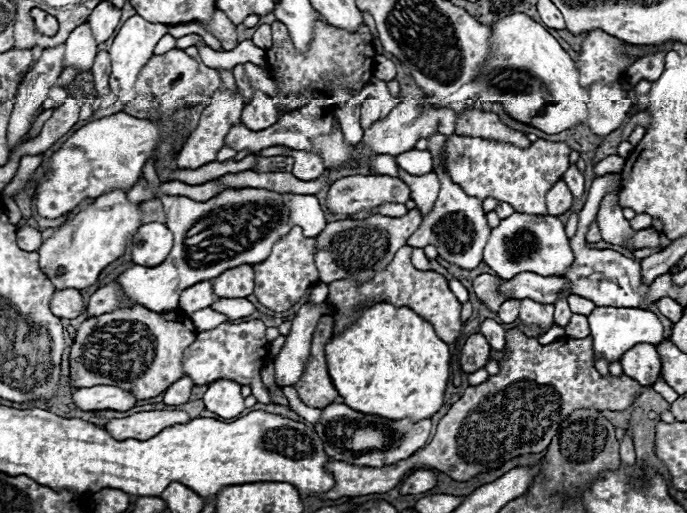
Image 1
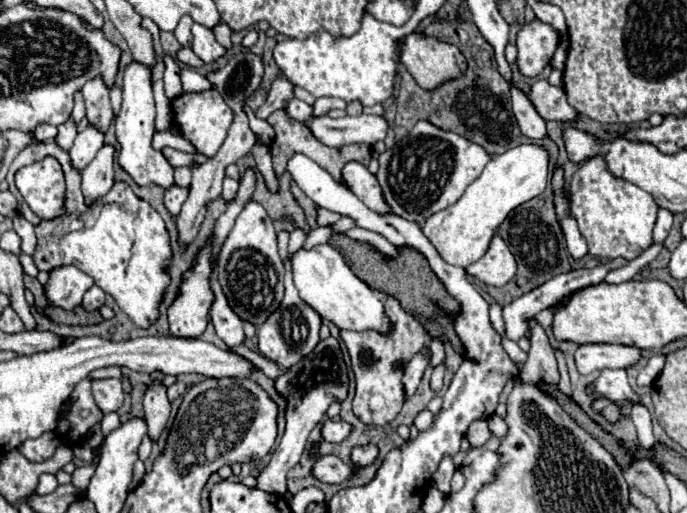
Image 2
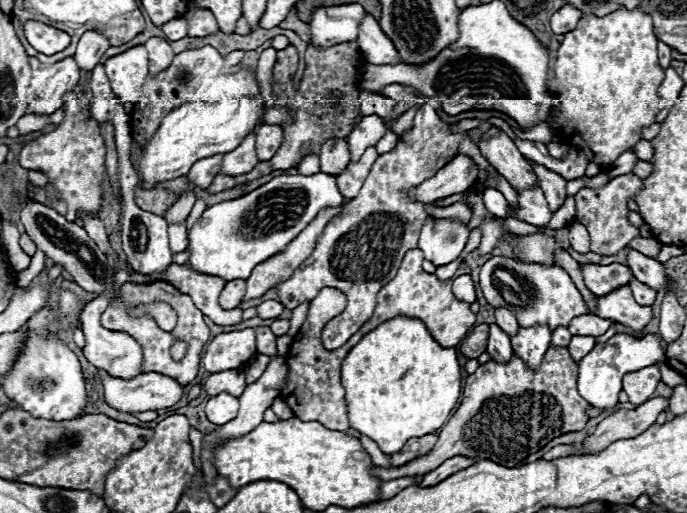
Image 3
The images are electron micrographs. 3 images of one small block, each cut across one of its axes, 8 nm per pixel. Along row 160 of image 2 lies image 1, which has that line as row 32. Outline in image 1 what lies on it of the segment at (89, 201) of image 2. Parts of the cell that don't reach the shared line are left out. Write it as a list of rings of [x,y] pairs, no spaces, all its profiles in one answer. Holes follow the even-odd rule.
[[[100,2],[100,4],[92,10],[92,14],[90,14],[90,18],[88,18],[88,26],[90,26],[92,34],[94,34],[96,44],[106,42],[106,40],[114,34],[116,26],[118,26],[118,22],[120,22],[120,14],[122,14],[120,8],[112,6],[110,2]]]

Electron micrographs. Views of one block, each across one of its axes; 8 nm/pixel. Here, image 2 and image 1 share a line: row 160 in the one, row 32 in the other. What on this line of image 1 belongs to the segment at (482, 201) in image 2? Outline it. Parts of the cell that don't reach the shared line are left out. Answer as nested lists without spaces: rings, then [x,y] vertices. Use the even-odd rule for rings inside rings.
[[[514,12],[498,18],[490,26],[490,54],[492,58],[484,62],[476,78],[476,84],[482,86],[488,96],[546,96],[546,104],[536,110],[534,118],[528,122],[530,126],[546,134],[556,134],[586,120],[586,90],[578,84],[578,70],[572,58],[556,38],[530,16]]]

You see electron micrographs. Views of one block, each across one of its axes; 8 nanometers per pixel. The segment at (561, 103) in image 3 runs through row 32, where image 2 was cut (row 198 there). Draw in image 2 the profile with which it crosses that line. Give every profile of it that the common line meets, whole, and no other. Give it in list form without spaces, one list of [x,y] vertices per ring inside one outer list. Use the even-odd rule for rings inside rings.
[[[604,156],[588,158],[572,176],[568,186],[570,214],[576,218],[580,234],[594,258],[634,260],[654,244],[652,230],[658,206],[654,196],[632,182],[610,174]]]

